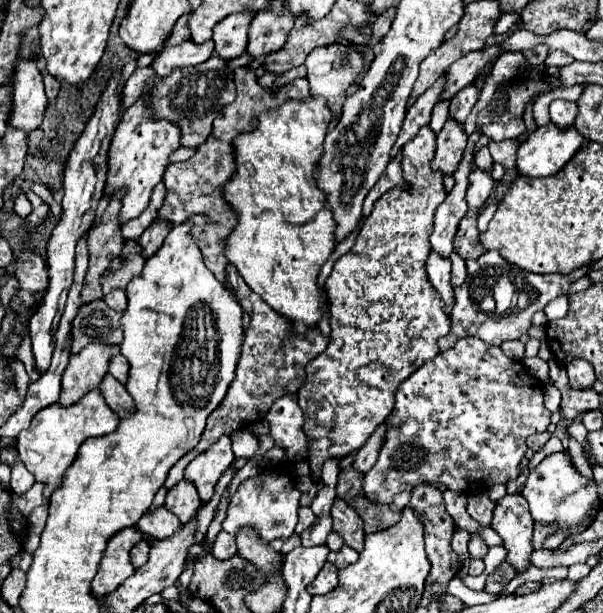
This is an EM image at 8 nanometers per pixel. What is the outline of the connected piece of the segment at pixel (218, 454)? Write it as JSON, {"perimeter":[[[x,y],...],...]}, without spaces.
{"perimeter":[[[230,437],[220,439],[208,451],[200,453],[194,461],[190,461],[190,465],[184,471],[184,479],[196,487],[202,503],[208,503],[212,499],[218,479],[230,467],[232,461],[234,461],[234,453],[232,453]]]}

